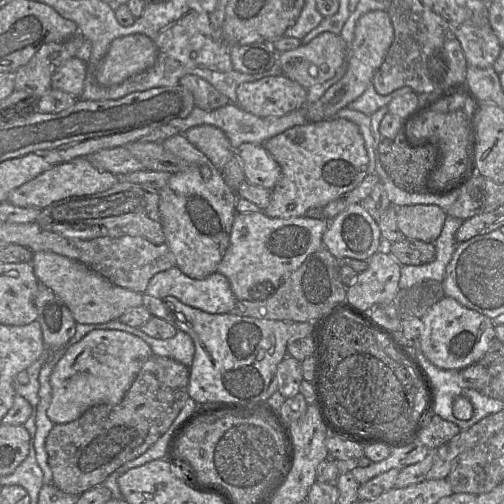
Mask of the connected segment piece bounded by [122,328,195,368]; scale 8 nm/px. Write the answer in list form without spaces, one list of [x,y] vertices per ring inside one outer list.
[[[130,328],[130,331],[125,329],[123,332],[135,335],[144,340],[151,348],[153,355],[170,358],[180,362],[190,368],[195,352],[195,346],[191,336],[187,333],[178,330],[177,333],[168,339],[156,339],[143,333],[140,329]]]

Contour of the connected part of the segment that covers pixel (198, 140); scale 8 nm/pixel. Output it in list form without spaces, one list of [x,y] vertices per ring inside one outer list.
[[[196,126],[187,130],[184,135],[221,172],[236,153],[225,133],[217,127]]]

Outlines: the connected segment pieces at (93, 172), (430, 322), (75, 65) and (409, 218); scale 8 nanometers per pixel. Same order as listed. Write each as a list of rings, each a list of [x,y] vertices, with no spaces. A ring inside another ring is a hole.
[[[75,158],[60,163],[14,189],[7,201],[19,207],[44,209],[51,203],[70,196],[95,194],[108,190],[118,183],[116,175],[93,166],[86,158]]]
[[[449,296],[432,305],[421,319],[423,330],[418,337],[420,349],[432,364],[441,369],[460,371],[477,363],[495,339],[492,319]]]
[[[77,57],[65,61],[52,75],[51,88],[79,98],[84,89],[87,64]]]
[[[409,205],[396,208],[397,226],[408,239],[434,243],[443,228],[446,212],[436,205]]]

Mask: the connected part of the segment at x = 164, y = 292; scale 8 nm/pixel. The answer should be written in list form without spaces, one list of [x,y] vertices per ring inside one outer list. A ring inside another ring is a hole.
[[[176,266],[155,274],[149,281],[145,294],[159,299],[172,296],[185,305],[211,314],[231,313],[238,301],[231,290],[228,279],[224,275],[214,272],[204,279],[192,279]]]

